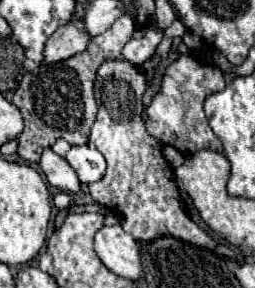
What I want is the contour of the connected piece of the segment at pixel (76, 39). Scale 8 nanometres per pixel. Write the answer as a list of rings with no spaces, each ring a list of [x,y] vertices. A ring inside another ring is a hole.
[[[69,21],[67,25],[59,27],[45,43],[43,49],[43,63],[51,65],[51,63],[59,63],[63,59],[69,59],[71,55],[77,55],[79,51],[87,49],[87,33],[83,31],[83,23],[77,21]]]

